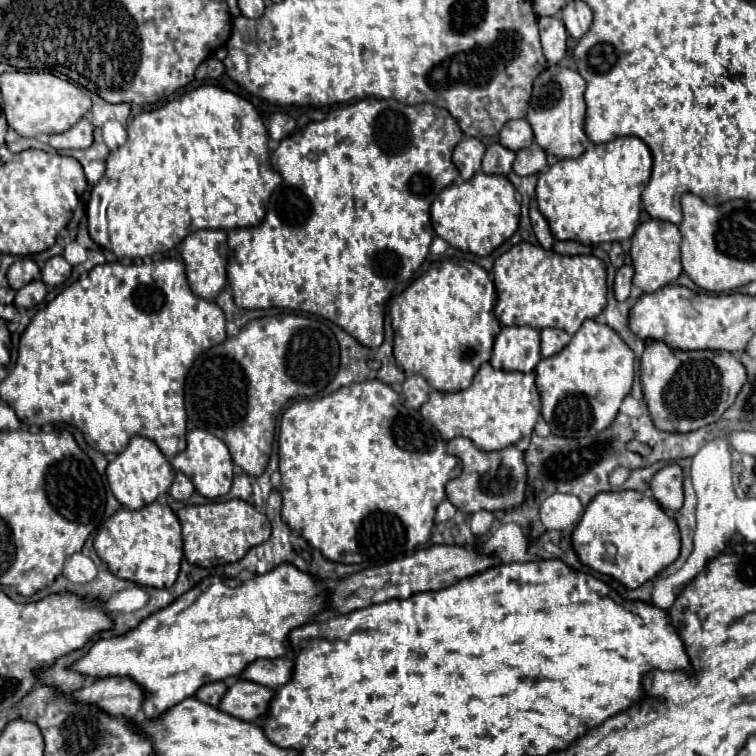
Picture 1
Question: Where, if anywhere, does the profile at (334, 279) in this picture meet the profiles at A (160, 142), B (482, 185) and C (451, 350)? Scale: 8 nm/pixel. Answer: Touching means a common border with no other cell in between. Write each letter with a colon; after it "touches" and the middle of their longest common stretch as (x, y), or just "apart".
A: touches (269, 196)
B: touches (431, 204)
C: touches (387, 303)

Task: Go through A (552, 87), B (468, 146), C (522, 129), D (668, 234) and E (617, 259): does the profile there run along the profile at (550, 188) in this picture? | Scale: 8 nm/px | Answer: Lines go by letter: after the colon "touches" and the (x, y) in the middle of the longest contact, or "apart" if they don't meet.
A: touches (579, 156)
B: apart
C: apart
D: touches (634, 231)
E: touches (616, 241)

